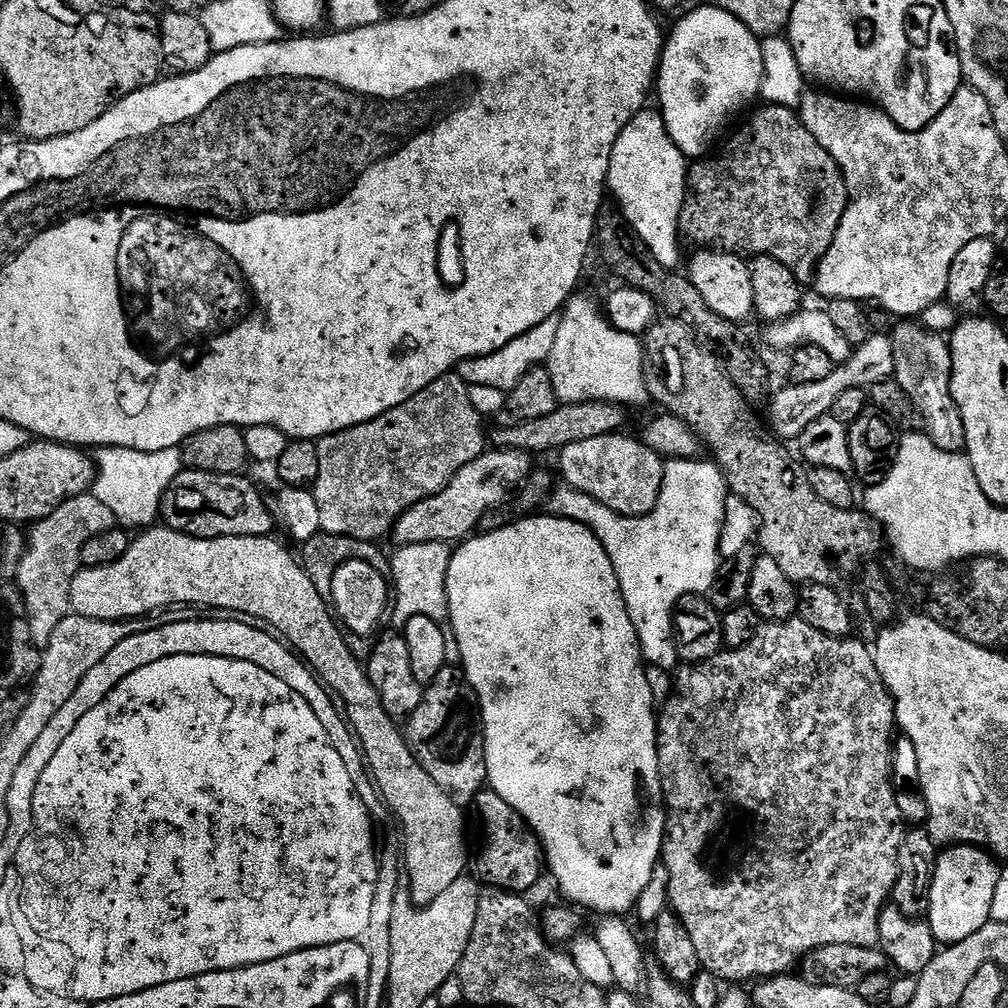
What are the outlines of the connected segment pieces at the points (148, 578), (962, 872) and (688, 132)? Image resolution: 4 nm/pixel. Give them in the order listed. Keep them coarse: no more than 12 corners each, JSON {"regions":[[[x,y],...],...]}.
{"regions":[[[141,531],[70,586],[82,618],[262,618],[332,693],[404,827],[412,902],[470,864],[329,601],[272,536]],[[990,852],[939,853],[926,915],[937,943],[991,921],[1001,873]],[[697,6],[666,36],[659,111],[685,158],[755,105],[761,37]]]}

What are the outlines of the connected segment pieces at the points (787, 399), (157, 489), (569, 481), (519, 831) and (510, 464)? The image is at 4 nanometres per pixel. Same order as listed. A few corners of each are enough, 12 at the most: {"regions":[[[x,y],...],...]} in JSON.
{"regions":[[[891,335],[869,336],[826,378],[789,383],[768,416],[781,441],[799,441],[845,390],[893,379]],[[101,448],[91,495],[125,530],[157,523],[179,448]],[[611,432],[560,449],[563,483],[618,515],[658,506],[665,457]],[[485,790],[475,875],[528,894],[546,872],[535,830]],[[484,451],[410,506],[393,545],[471,537],[534,469],[529,453]]]}

